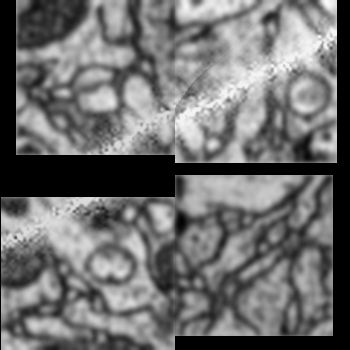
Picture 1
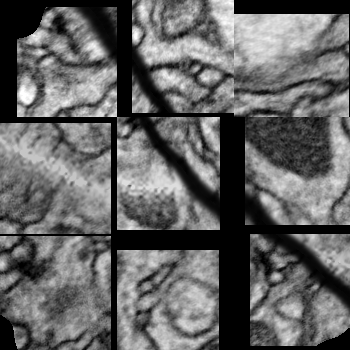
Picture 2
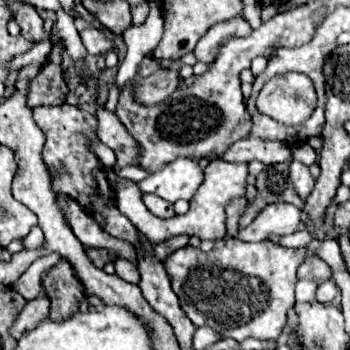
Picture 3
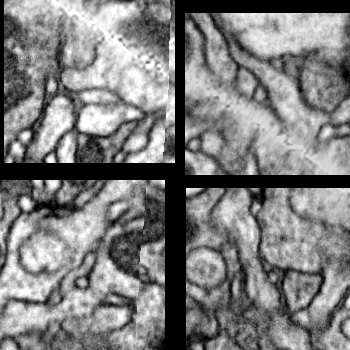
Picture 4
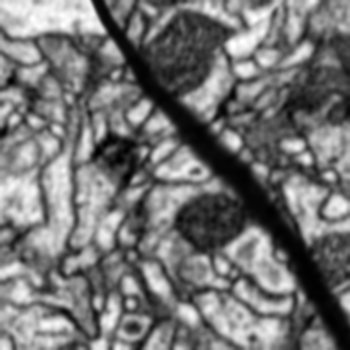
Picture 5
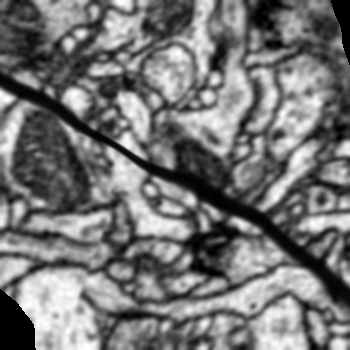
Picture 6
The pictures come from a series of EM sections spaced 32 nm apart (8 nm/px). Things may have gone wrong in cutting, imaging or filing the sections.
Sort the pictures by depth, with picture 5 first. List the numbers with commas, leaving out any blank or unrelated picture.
5, 6, 3, 2, 4, 1

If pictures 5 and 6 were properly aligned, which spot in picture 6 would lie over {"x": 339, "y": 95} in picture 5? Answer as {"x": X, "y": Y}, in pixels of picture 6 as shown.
{"x": 11, "y": 17}

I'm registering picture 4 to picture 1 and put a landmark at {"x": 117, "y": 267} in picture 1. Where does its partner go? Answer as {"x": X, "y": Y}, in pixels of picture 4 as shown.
{"x": 37, "y": 256}

